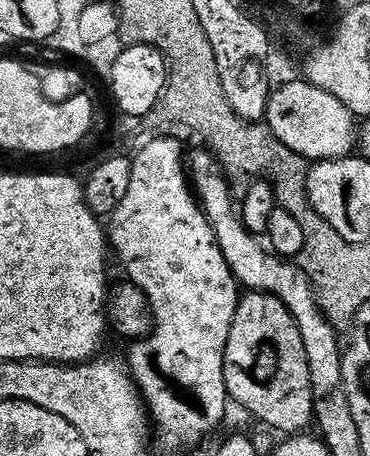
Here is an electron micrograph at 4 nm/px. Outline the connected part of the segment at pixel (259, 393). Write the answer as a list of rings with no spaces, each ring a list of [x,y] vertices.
[[[248,290],[239,295],[236,311],[234,312],[234,320],[230,324],[230,336],[226,336],[226,348],[224,349],[224,379],[226,380],[226,392],[229,399],[233,403],[236,402],[244,410],[249,410],[254,417],[260,422],[265,422],[272,430],[281,430],[281,435],[292,436],[300,430],[304,425],[313,421],[312,416],[312,397],[310,396],[310,368],[306,364],[306,348],[302,346],[302,332],[298,328],[298,324],[292,319],[291,312],[286,308],[286,304],[282,304],[282,300],[278,300],[273,294],[265,294],[263,290]]]

